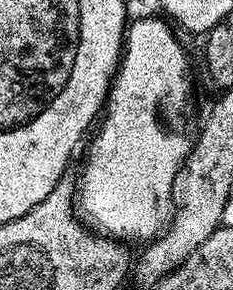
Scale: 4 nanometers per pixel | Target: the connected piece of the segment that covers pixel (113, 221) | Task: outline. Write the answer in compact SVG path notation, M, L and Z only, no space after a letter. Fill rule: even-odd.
M140 18L127 27L120 64L106 99L104 123L102 118L100 135L92 144L84 176L93 216L108 229L105 231L118 238L151 240L167 227L174 210L172 185L192 151L193 139L190 134L188 138L188 58L172 35L173 27L160 18Z

